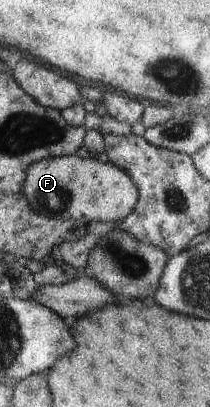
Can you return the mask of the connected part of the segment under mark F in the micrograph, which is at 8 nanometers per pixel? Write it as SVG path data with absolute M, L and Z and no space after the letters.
M73 154L34 161L27 166L20 192L28 206L39 215L59 220L77 220L84 224L91 222L112 222L123 219L137 201L137 190L125 170L116 165L101 163L96 157L80 158Z

